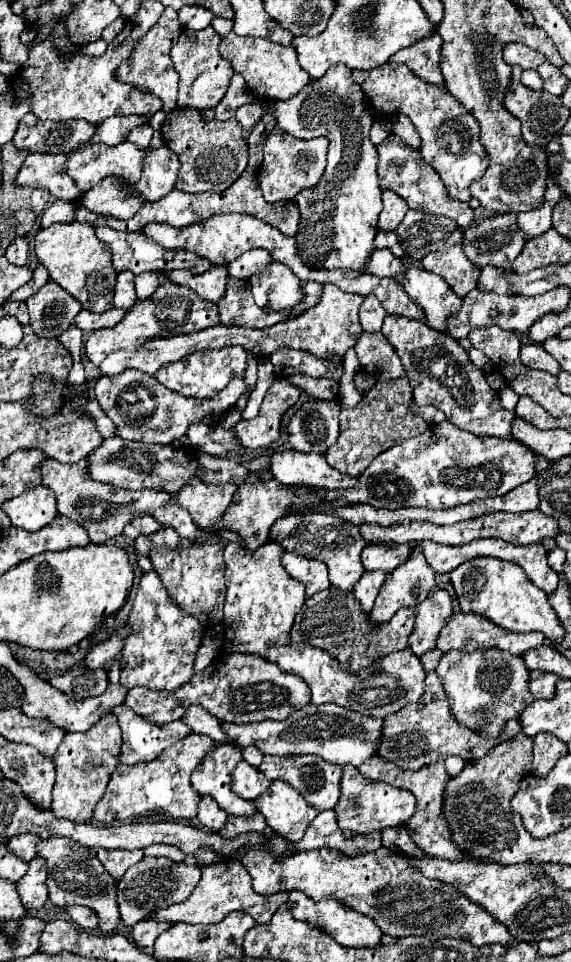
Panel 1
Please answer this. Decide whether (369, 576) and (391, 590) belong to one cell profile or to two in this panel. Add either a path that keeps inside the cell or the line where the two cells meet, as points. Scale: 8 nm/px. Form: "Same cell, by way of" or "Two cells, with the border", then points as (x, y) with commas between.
Two cells, with the border (368, 614), (370, 614), (375, 605), (387, 574)

